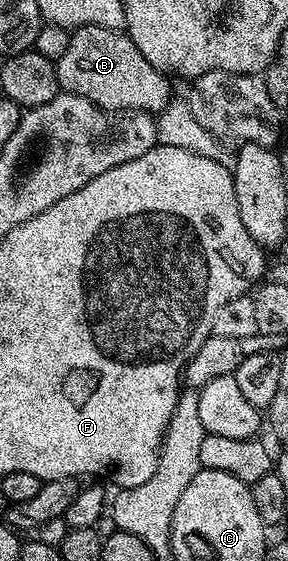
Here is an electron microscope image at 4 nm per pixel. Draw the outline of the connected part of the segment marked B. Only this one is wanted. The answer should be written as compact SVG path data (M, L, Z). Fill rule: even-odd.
M86 24L73 29L68 50L56 61L58 86L80 98L88 98L106 112L148 112L157 114L172 99L167 73L162 72L130 41L125 31Z

